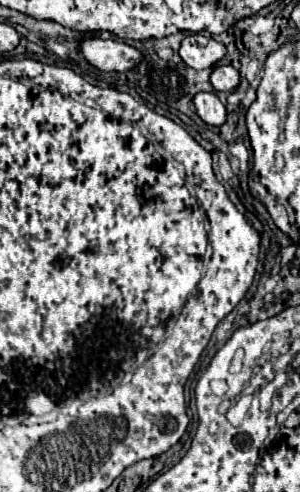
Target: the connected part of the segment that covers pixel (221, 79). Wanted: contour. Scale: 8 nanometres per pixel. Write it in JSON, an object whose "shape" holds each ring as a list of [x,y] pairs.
{"shape":[[[218,65],[210,75],[210,83],[216,91],[234,91],[240,83],[240,75],[232,65]]]}

